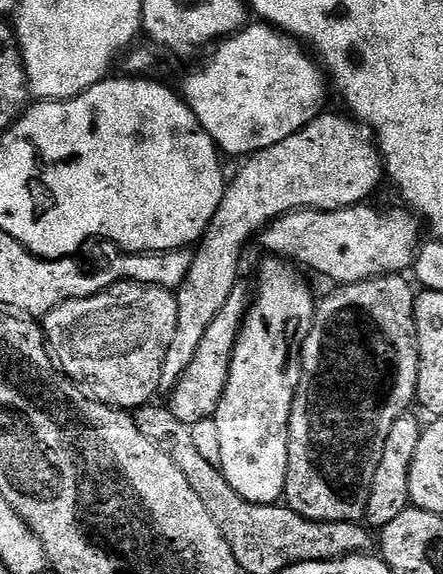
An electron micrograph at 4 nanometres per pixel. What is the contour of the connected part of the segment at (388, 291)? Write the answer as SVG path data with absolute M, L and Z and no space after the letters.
M402 274L384 275L381 279L366 279L360 283L349 283L334 288L332 295L318 300L315 318L306 346L315 351L323 351L320 355L308 354L303 361L303 382L296 394L295 404L291 410L289 421L289 469L287 470L286 506L292 507L298 515L320 523L359 523L366 516L368 495L372 489L374 477L381 463L381 449L385 449L386 438L393 429L393 421L412 410L416 402L415 386L419 376L419 345L415 333L415 296L416 288L406 283Z

